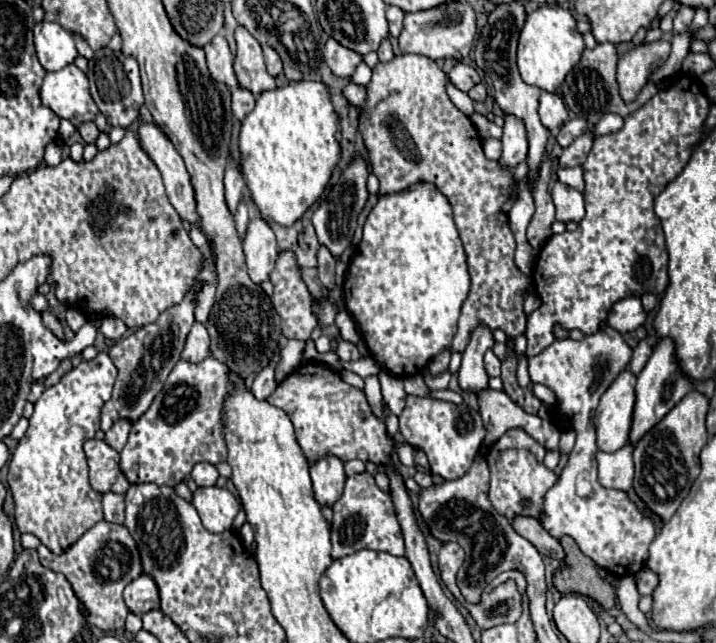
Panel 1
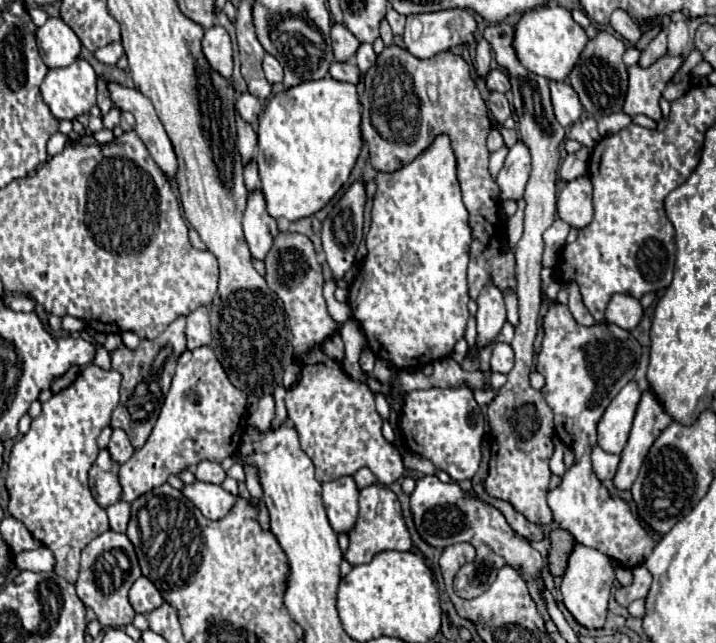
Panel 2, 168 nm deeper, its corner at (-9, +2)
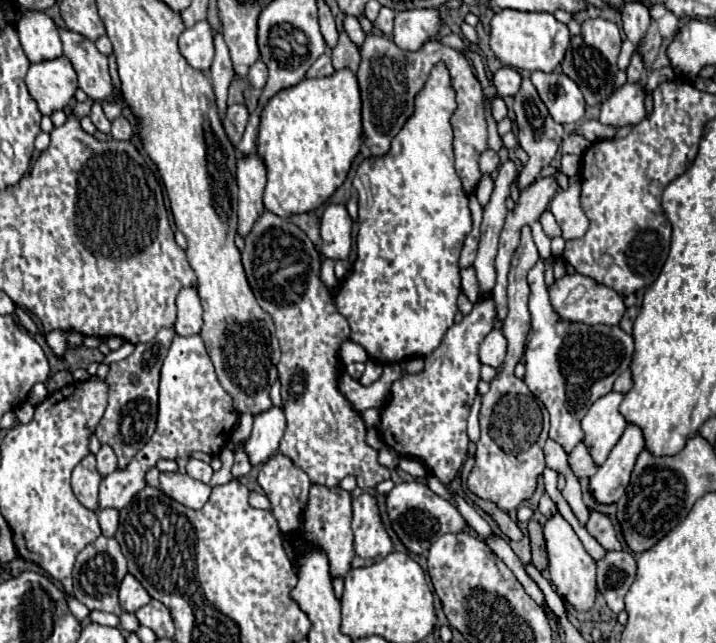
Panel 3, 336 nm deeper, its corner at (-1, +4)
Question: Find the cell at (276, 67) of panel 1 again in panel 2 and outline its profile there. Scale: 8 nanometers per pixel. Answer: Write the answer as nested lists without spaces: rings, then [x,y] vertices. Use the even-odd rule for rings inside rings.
[[[265,55],[265,59],[263,59],[263,71],[265,71],[267,81],[271,81],[271,83],[283,81],[283,67],[281,67],[281,63],[273,55]]]

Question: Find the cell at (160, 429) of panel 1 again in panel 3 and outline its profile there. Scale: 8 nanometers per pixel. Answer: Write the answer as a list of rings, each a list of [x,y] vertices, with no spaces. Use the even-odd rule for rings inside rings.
[[[175,335],[169,347],[169,353],[163,361],[163,367],[161,367],[157,429],[151,441],[127,465],[127,471],[115,471],[101,481],[99,509],[107,509],[107,507],[123,509],[145,487],[143,477],[147,469],[155,467],[159,459],[189,457],[191,451],[203,451],[209,455],[217,455],[225,447],[227,439],[231,437],[231,431],[237,419],[239,419],[239,413],[233,409],[231,397],[217,381],[213,363],[205,351],[201,337],[199,335],[191,335],[191,337]]]

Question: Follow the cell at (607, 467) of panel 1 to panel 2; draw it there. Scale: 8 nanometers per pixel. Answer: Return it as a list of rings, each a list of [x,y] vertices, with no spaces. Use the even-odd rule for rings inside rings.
[[[595,447],[593,455],[591,455],[591,461],[593,461],[593,471],[597,473],[597,477],[601,481],[605,481],[605,479],[613,479],[615,477],[619,461],[621,461],[621,455],[605,453],[601,447]]]

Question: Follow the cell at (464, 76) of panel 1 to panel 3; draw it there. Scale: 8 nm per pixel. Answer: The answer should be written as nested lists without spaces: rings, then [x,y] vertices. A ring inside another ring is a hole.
[[[501,67],[493,75],[493,85],[501,97],[513,97],[521,87],[521,75],[513,67]]]

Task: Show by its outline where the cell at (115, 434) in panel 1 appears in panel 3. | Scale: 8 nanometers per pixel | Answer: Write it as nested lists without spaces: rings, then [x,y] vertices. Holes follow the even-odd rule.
[[[109,447],[99,449],[99,453],[95,457],[97,457],[97,471],[101,473],[101,477],[107,477],[109,473],[113,473],[117,469],[117,457]]]

